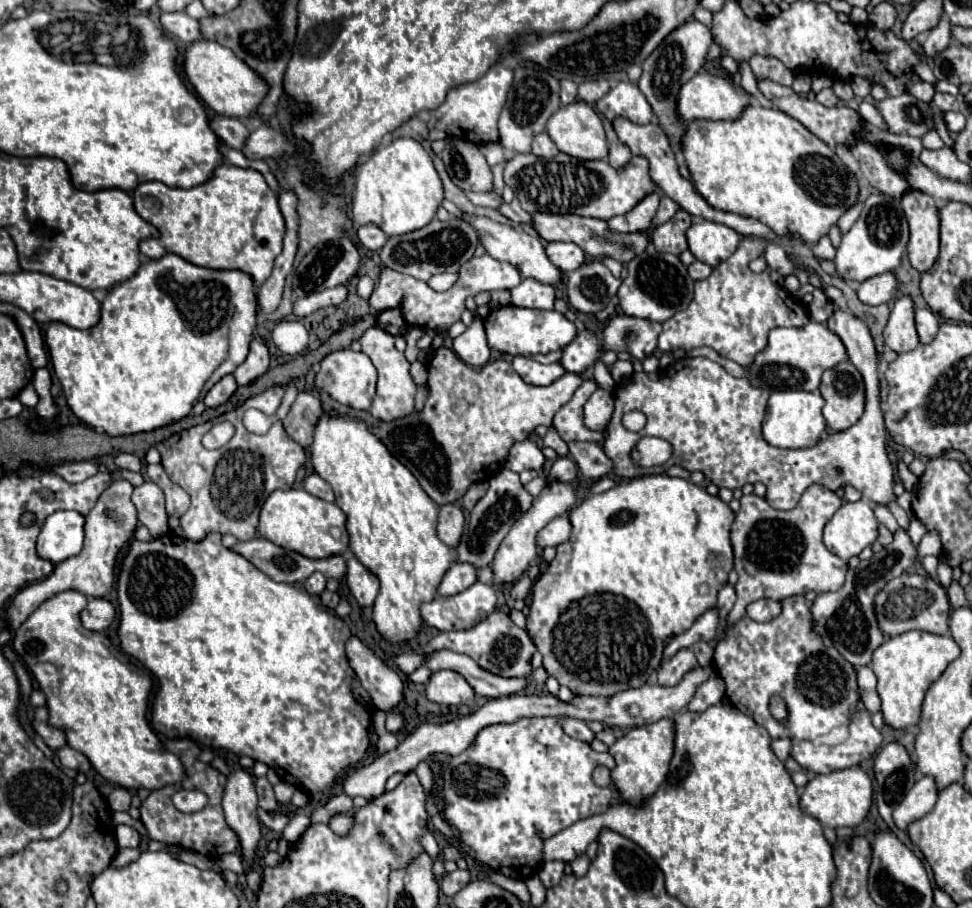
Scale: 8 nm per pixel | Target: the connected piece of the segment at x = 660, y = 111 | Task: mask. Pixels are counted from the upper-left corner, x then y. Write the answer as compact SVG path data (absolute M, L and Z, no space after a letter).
M692 19L692 21L684 23L682 27L678 27L676 31L672 31L656 47L656 51L652 51L652 55L642 63L642 75L638 79L638 87L646 95L648 103L652 105L652 111L658 117L658 125L662 127L662 131L666 131L668 139L674 141L678 147L682 147L686 123L682 121L682 117L676 111L676 97L678 97L680 87L706 65L706 55L708 55L712 41L714 39L712 39L710 29L706 25L702 25L700 21Z

